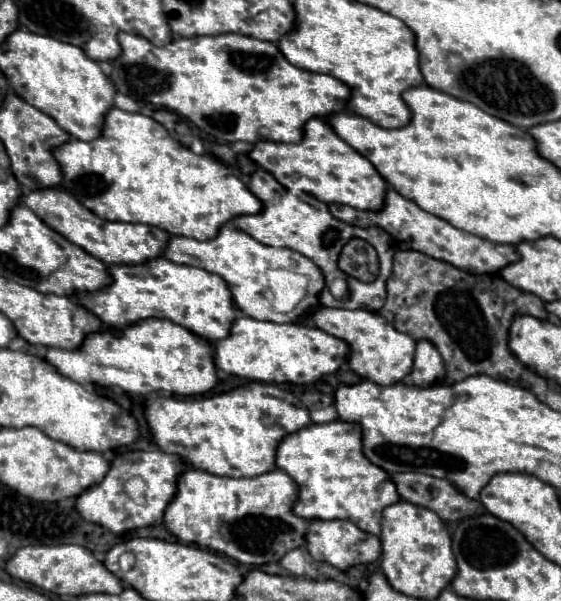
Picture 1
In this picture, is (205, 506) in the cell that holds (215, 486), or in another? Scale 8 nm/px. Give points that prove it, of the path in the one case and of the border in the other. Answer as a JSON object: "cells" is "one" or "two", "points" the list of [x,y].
{"cells":"one","points":[[216,498]]}

